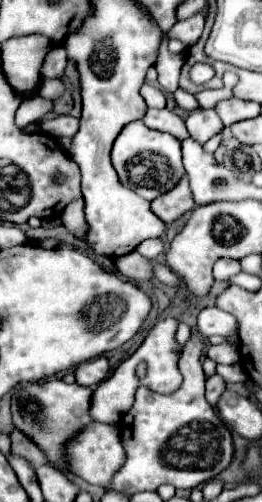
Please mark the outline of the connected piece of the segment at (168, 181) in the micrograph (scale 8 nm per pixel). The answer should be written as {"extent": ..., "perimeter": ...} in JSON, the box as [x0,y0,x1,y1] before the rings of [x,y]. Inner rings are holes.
{"extent":[112,120,186,200],"perimeter":[[[142,120],[126,124],[118,138],[114,140],[112,166],[116,168],[120,182],[146,200],[154,200],[170,192],[170,188],[174,188],[178,180],[182,180],[186,174],[180,156],[180,142],[166,132],[150,130],[148,126],[142,124]]]}

